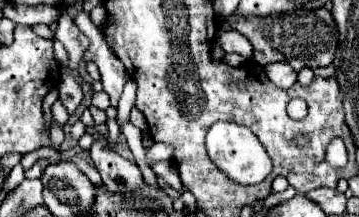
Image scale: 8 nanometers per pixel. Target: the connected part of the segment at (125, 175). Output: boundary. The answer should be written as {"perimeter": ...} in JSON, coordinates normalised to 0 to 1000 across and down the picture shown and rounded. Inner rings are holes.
{"perimeter":[[[276,636],[259,673],[253,673],[253,737],[265,756],[265,774],[276,783],[287,848],[304,876],[359,876],[359,866],[382,866],[398,857],[398,811],[382,774],[376,747],[337,728],[331,710],[320,710],[315,691],[298,682],[298,645]]]}

